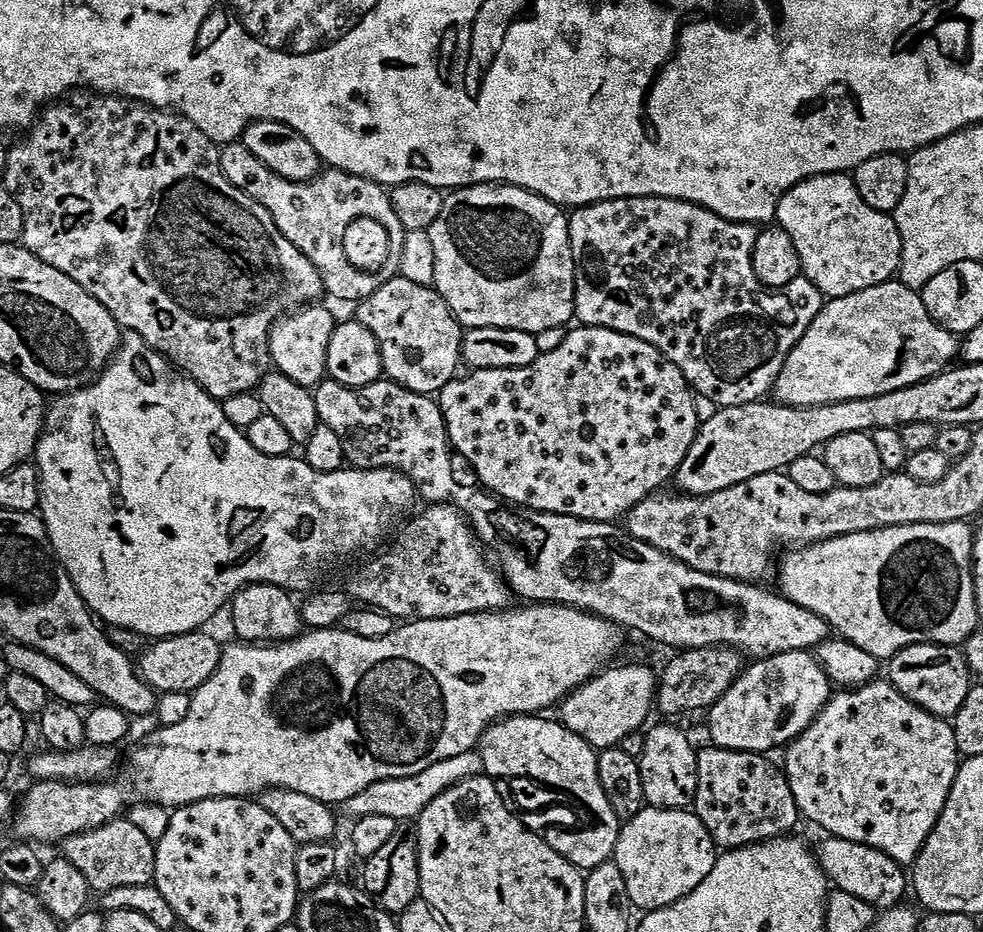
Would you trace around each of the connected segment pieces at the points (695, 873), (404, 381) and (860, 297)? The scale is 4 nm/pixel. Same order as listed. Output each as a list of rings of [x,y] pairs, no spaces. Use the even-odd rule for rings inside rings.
[[[699,815],[681,816],[684,816],[680,820],[681,826],[688,828],[688,832],[681,836],[668,828],[648,828],[648,820],[644,816],[636,816],[629,824],[627,822],[623,825],[614,857],[615,871],[618,876],[620,871],[624,879],[622,888],[627,903],[631,907],[633,904],[641,908],[641,913],[657,912],[659,908],[678,902],[687,892],[693,892],[702,883],[713,866],[714,840],[708,829],[704,827]]]
[[[401,274],[394,276],[388,278],[376,293],[364,300],[362,323],[381,345],[397,344],[398,347],[419,355],[418,360],[414,361],[404,356],[394,358],[385,355],[380,366],[383,366],[383,375],[389,381],[413,393],[437,395],[459,375],[465,329],[435,288],[427,283],[419,284],[420,280],[416,278]]]
[[[899,282],[875,284],[874,287],[829,299],[814,318],[806,334],[786,358],[774,381],[775,399],[785,406],[814,408],[818,404],[841,404],[847,400],[865,400],[911,388],[925,379],[924,367],[939,360],[952,360],[958,352],[955,340],[943,323],[931,316],[923,304],[919,291]]]

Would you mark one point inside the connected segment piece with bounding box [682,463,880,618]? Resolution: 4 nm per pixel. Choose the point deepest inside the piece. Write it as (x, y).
(740, 524)

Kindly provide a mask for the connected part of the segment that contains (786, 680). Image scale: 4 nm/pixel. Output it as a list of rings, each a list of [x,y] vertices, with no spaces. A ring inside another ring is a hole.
[[[805,650],[790,651],[749,663],[719,702],[708,711],[711,745],[740,753],[756,753],[756,760],[764,760],[768,768],[776,764],[778,758],[772,751],[787,747],[793,738],[799,736],[809,717],[824,703],[827,685],[824,684],[824,677],[820,676],[820,667]],[[788,704],[794,708],[794,716],[789,717],[787,725],[784,708]]]

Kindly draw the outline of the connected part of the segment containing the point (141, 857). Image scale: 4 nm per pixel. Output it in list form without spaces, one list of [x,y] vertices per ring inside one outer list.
[[[117,818],[100,828],[67,837],[62,844],[62,856],[85,876],[89,889],[108,892],[111,888],[118,890],[123,884],[147,884],[153,879],[153,845],[128,818]]]

